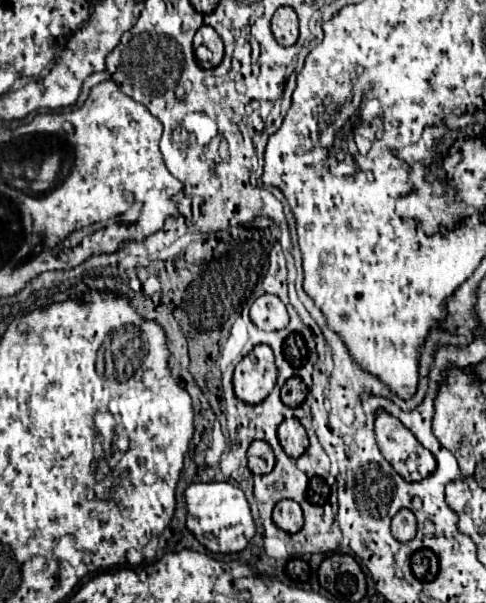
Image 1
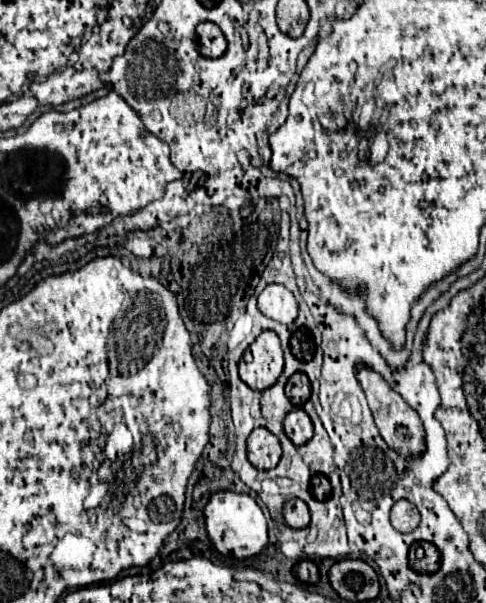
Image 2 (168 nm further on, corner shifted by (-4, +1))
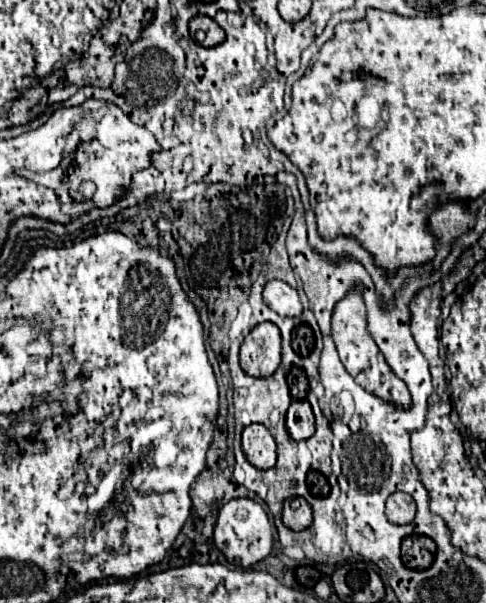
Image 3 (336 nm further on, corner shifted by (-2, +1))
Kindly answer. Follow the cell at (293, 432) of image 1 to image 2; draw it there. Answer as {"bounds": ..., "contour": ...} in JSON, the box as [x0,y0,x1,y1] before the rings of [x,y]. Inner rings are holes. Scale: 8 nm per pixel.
{"bounds":[284,406,314,446],"contour":[[[300,406],[292,408],[292,412],[286,416],[286,420],[284,420],[284,432],[286,432],[286,436],[296,446],[302,446],[302,444],[306,444],[312,438],[312,434],[314,434],[312,422],[310,422],[308,414]]]}

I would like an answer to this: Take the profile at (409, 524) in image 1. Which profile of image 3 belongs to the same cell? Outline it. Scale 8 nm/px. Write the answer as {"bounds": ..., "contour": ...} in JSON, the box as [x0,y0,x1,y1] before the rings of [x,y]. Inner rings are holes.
{"bounds":[386,492,416,524],"contour":[[[394,492],[386,500],[386,516],[394,524],[410,524],[410,520],[416,516],[414,498],[406,492]]]}

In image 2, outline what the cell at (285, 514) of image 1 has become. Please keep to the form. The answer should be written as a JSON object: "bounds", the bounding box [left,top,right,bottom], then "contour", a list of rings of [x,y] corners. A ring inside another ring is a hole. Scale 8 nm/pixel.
{"bounds":[282,500,310,528],"contour":[[[288,500],[288,502],[284,504],[282,516],[284,516],[284,522],[286,522],[290,528],[304,528],[304,526],[310,524],[308,506],[306,506],[302,500]]]}

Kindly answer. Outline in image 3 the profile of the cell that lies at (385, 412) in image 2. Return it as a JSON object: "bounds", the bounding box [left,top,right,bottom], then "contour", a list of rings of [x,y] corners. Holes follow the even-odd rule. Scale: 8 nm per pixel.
{"bounds":[332,282,410,408],"contour":[[[358,282],[334,306],[332,338],[338,348],[340,360],[342,360],[344,368],[350,372],[350,376],[354,376],[354,380],[358,380],[358,384],[362,384],[368,392],[374,392],[376,396],[382,396],[384,400],[394,400],[394,404],[402,404],[404,408],[408,408],[410,406],[410,392],[408,392],[406,384],[392,372],[392,368],[388,366],[386,358],[382,356],[382,352],[378,350],[376,342],[372,340],[372,336],[366,328],[368,322],[366,322],[366,304],[364,304],[362,292],[364,292],[364,286]]]}

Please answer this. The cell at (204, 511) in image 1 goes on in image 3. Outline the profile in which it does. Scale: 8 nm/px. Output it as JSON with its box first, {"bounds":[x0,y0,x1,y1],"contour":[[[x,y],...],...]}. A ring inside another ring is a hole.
{"bounds":[214,498,272,568],"contour":[[[236,498],[222,506],[216,526],[214,526],[214,544],[226,556],[226,560],[240,568],[250,568],[272,552],[272,526],[264,508],[250,498]]]}

